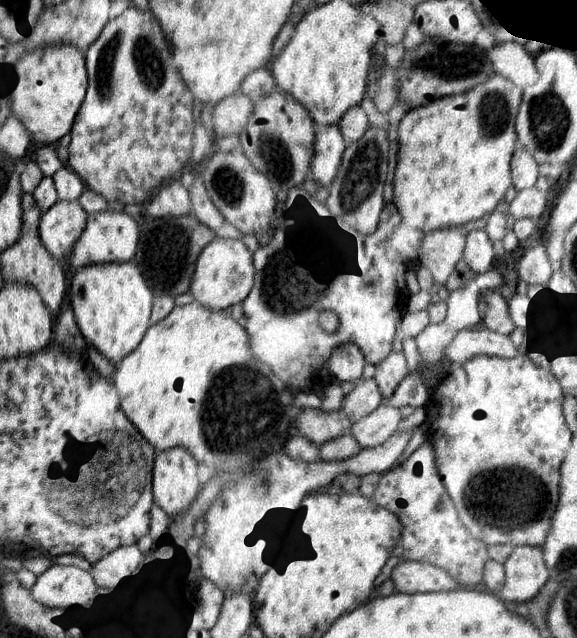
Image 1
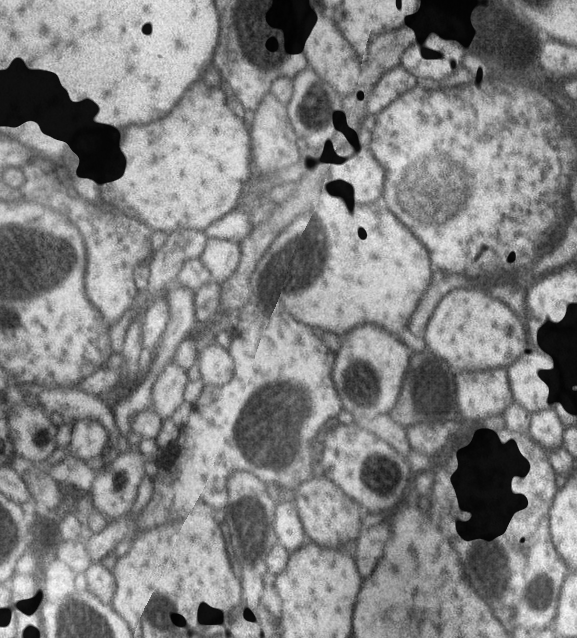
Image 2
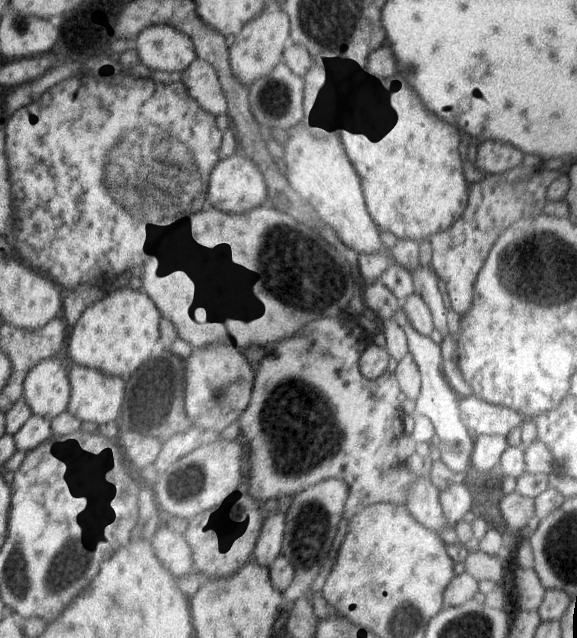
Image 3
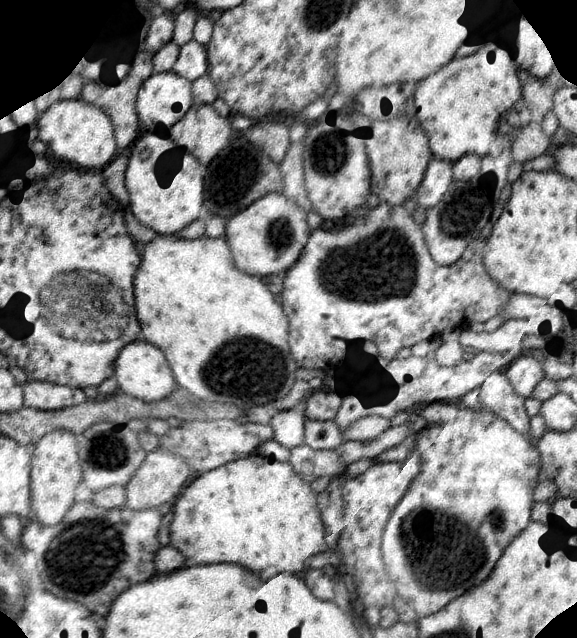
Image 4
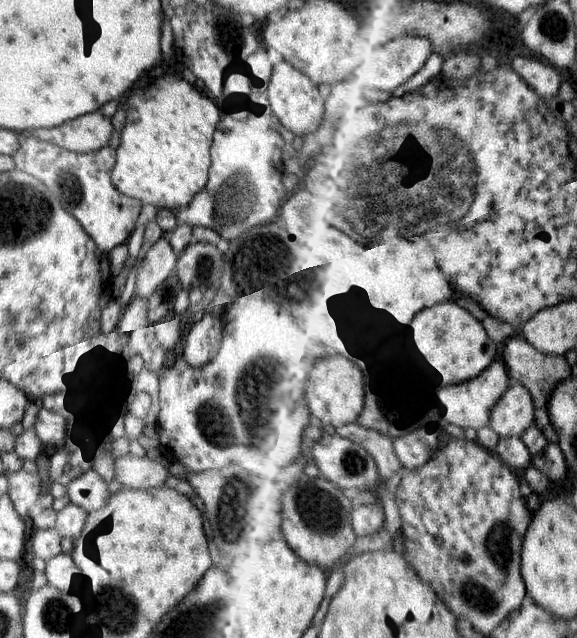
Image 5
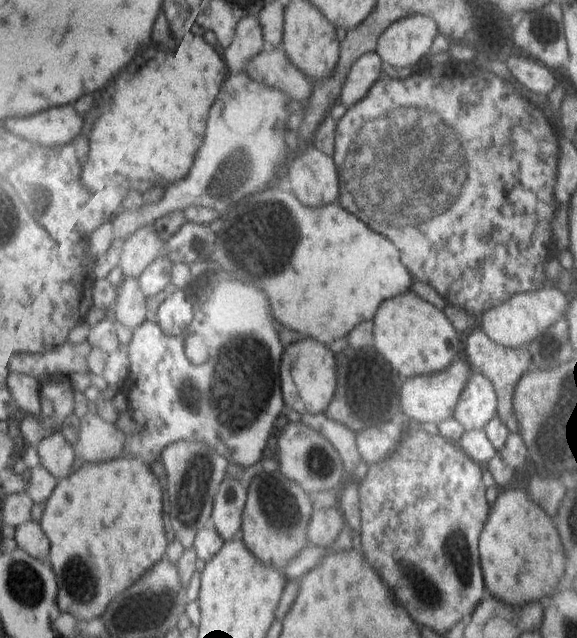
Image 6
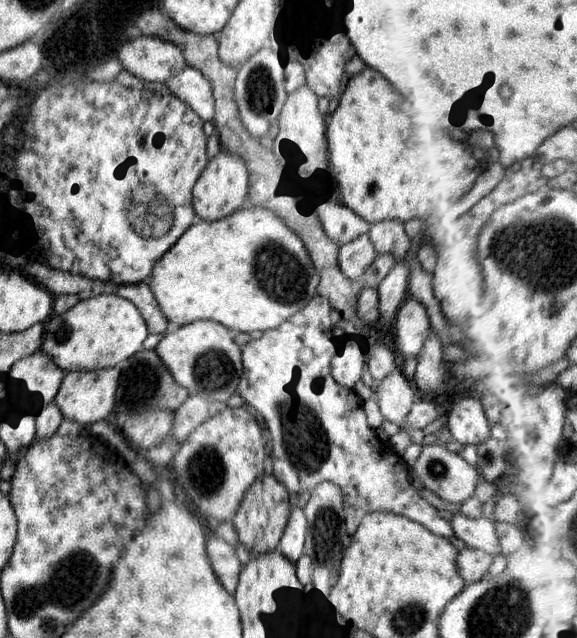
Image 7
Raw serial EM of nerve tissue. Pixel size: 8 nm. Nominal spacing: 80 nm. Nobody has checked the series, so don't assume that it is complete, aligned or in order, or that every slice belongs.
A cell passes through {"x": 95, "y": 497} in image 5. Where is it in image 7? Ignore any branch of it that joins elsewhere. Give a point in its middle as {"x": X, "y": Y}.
{"x": 450, "y": 478}

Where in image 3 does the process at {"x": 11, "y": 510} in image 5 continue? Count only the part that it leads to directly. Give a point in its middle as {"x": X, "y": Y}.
{"x": 530, "y": 591}

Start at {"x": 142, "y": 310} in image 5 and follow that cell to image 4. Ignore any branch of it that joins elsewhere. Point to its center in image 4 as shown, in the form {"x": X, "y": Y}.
{"x": 399, "y": 370}

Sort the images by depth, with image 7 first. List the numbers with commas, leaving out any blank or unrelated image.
7, 2, 4, 3, 1, 6, 5

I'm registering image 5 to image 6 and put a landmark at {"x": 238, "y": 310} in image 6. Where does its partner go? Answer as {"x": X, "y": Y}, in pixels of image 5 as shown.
{"x": 264, "y": 337}

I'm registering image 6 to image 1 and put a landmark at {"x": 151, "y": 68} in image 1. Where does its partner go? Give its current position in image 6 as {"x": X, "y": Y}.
{"x": 411, "y": 571}

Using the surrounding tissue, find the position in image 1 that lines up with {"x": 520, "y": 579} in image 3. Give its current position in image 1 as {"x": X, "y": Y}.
{"x": 564, "y": 207}

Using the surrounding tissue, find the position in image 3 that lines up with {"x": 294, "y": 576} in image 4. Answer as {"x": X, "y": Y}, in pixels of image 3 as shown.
{"x": 475, "y": 132}

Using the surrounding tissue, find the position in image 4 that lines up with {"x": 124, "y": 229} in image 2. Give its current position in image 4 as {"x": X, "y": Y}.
{"x": 334, "y": 518}

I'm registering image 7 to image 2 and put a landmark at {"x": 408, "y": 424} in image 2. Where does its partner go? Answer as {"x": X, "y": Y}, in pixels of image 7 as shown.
{"x": 169, "y": 412}

